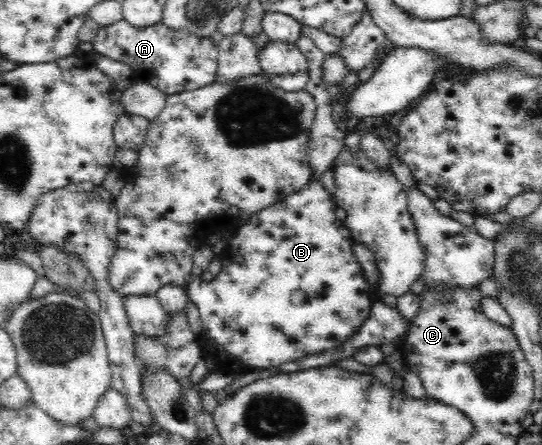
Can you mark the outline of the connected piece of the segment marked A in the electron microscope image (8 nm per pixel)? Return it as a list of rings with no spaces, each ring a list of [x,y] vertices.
[[[120,20],[112,26],[100,27],[92,43],[93,50],[98,54],[108,56],[112,60],[120,60],[120,62],[130,66],[134,71],[132,74],[133,83],[148,82],[167,95],[196,90],[214,83],[214,75],[217,69],[217,45],[214,45],[210,38],[198,38],[190,34],[188,30],[168,30],[161,22],[144,29],[138,29],[130,26],[125,20]]]

